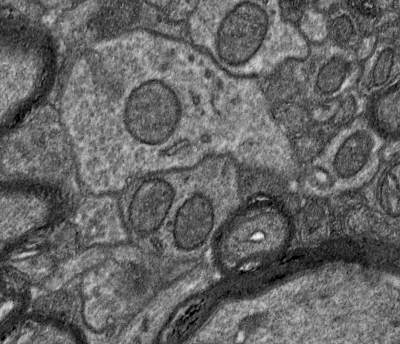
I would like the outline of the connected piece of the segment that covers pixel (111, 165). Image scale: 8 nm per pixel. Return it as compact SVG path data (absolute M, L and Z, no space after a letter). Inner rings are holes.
M144 28L129 30L119 35L100 39L73 63L59 99L61 124L70 140L79 181L86 193L93 195L121 194L133 181L145 176L171 170L189 169L211 156L230 156L239 168L250 168L271 173L286 181L296 181L301 175L301 164L296 156L292 137L272 115L272 105L265 96L265 80L248 76L233 76L218 66L206 52L189 41L169 38Z

